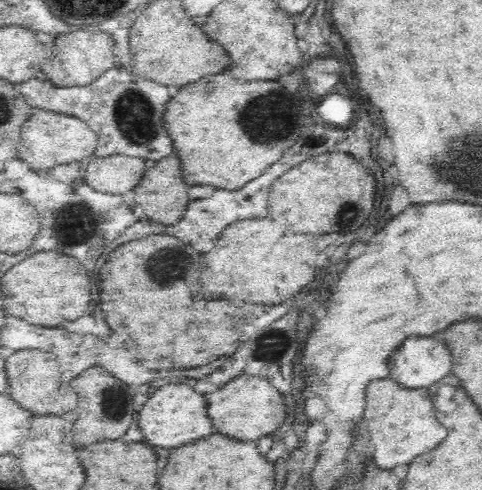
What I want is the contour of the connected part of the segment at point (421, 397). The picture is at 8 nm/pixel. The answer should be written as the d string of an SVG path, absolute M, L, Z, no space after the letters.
M389 376L368 383L363 421L363 432L374 446L372 460L378 468L384 470L408 464L416 456L434 450L442 438L446 438L446 428L440 426L434 416L434 406L427 387L404 389Z

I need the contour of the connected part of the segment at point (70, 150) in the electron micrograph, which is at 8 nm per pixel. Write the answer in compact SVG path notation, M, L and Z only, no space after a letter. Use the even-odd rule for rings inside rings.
M34 109L22 125L22 140L18 142L17 158L30 164L32 170L50 170L54 166L73 162L85 163L97 150L98 135L86 122L75 116Z

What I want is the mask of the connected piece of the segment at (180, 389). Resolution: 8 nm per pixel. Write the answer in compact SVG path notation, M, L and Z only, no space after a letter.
M168 384L162 386L142 408L140 412L140 428L144 432L146 442L162 446L162 448L180 448L192 440L214 434L214 426L206 412L206 400L190 386L184 384Z

